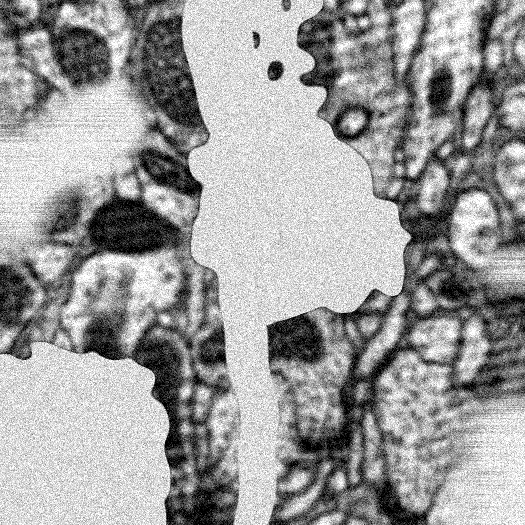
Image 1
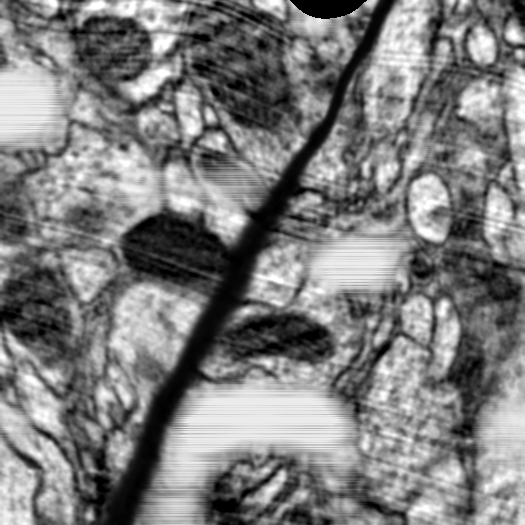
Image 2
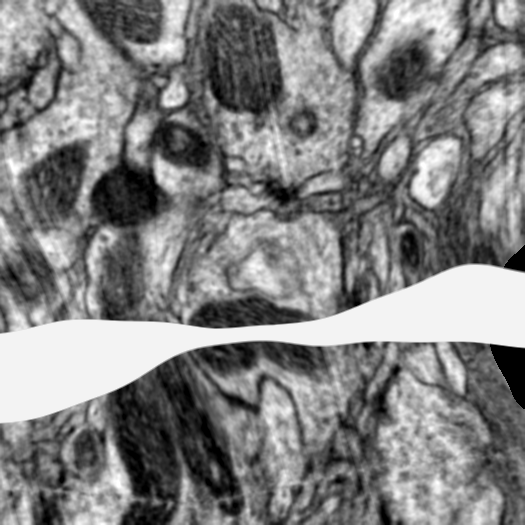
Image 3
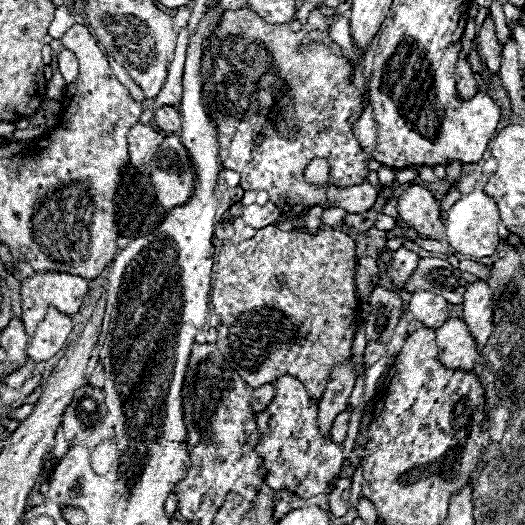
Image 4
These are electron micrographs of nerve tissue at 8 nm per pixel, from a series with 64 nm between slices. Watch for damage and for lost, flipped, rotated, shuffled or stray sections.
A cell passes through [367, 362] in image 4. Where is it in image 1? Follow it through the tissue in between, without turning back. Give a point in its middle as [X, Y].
[369, 325]

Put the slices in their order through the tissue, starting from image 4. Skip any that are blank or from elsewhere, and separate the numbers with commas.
4, 3, 1, 2

